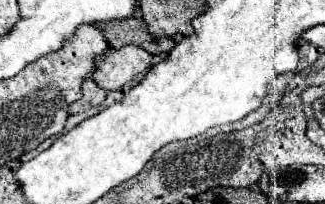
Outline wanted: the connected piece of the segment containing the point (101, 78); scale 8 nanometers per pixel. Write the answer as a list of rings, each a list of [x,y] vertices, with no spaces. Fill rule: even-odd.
[[[123,46],[123,50],[109,48],[109,52],[99,58],[99,68],[93,74],[93,80],[105,90],[121,90],[151,66],[153,56],[137,46]]]

